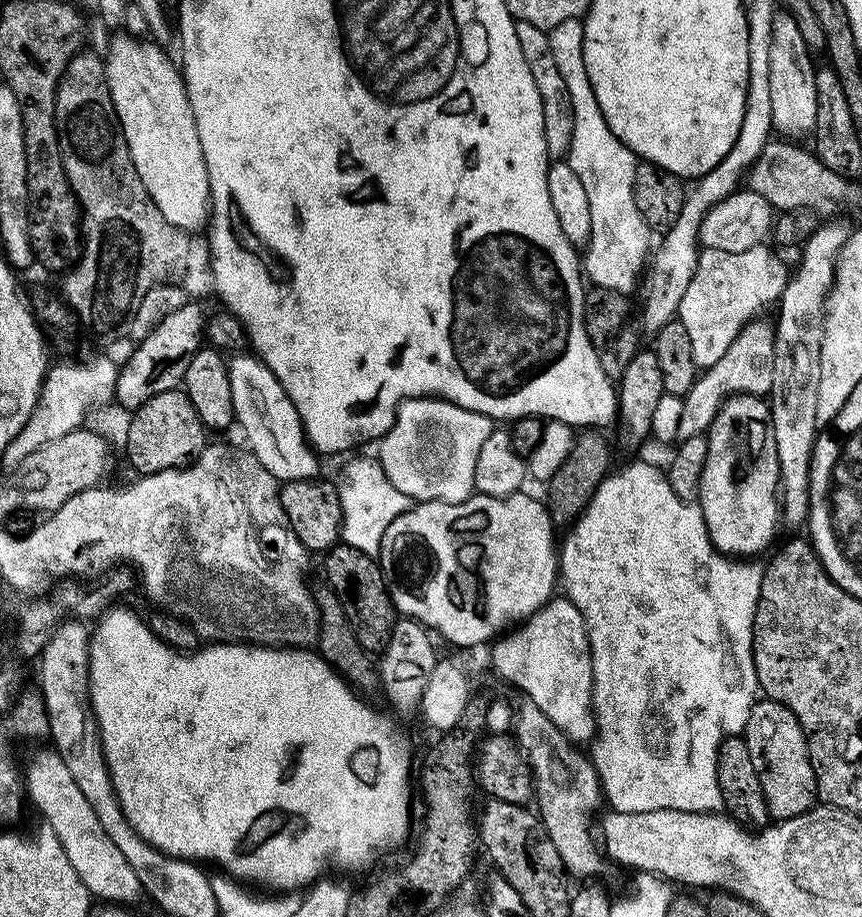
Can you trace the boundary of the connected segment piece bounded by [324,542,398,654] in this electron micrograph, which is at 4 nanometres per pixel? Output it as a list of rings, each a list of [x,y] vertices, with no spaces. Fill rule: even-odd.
[[[343,542],[329,549],[324,559],[327,585],[340,600],[340,608],[346,611],[358,642],[370,654],[383,653],[389,646],[393,626],[398,622],[398,613],[389,596],[388,584],[379,563]]]

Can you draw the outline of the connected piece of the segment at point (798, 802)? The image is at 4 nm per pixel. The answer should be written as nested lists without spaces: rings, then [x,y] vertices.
[[[757,699],[750,710],[742,737],[762,784],[766,806],[773,821],[798,818],[817,807],[816,775],[808,753],[808,743],[798,718],[794,718],[787,706],[777,700]]]

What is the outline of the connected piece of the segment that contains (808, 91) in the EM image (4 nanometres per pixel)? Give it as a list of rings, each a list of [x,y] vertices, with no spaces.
[[[787,14],[777,15],[774,22],[774,34],[770,38],[770,114],[772,115],[772,127],[781,137],[798,138],[813,131],[816,127],[816,91],[814,90],[814,78],[816,77],[817,65],[812,64],[813,53],[808,51],[801,31],[794,22],[794,18]]]

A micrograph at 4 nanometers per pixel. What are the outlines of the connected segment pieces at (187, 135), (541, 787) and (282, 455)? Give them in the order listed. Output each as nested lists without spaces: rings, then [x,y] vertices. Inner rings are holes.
[[[116,36],[108,48],[104,73],[134,170],[138,170],[138,178],[142,178],[154,206],[162,210],[162,218],[170,226],[189,234],[195,234],[200,227],[201,231],[210,220],[210,186],[181,69],[172,65],[158,45],[132,36]]]
[[[524,702],[521,708],[515,709],[514,739],[520,753],[528,761],[528,769],[532,771],[534,800],[540,803],[538,815],[544,821],[548,839],[554,842],[565,869],[573,877],[596,878],[606,865],[606,860],[593,833],[592,836],[588,833],[588,823],[592,815],[594,820],[601,811],[604,800],[595,764],[587,755],[579,756],[564,732],[558,730],[558,726],[554,726],[554,722],[550,722],[550,718],[546,718],[546,714],[530,702]]]
[[[236,354],[227,363],[234,420],[244,431],[243,443],[248,451],[256,455],[258,462],[266,466],[277,482],[313,479],[320,468],[316,461],[318,456],[304,434],[296,407],[290,402],[286,390],[282,390],[282,382],[278,382],[263,360],[255,355]]]

